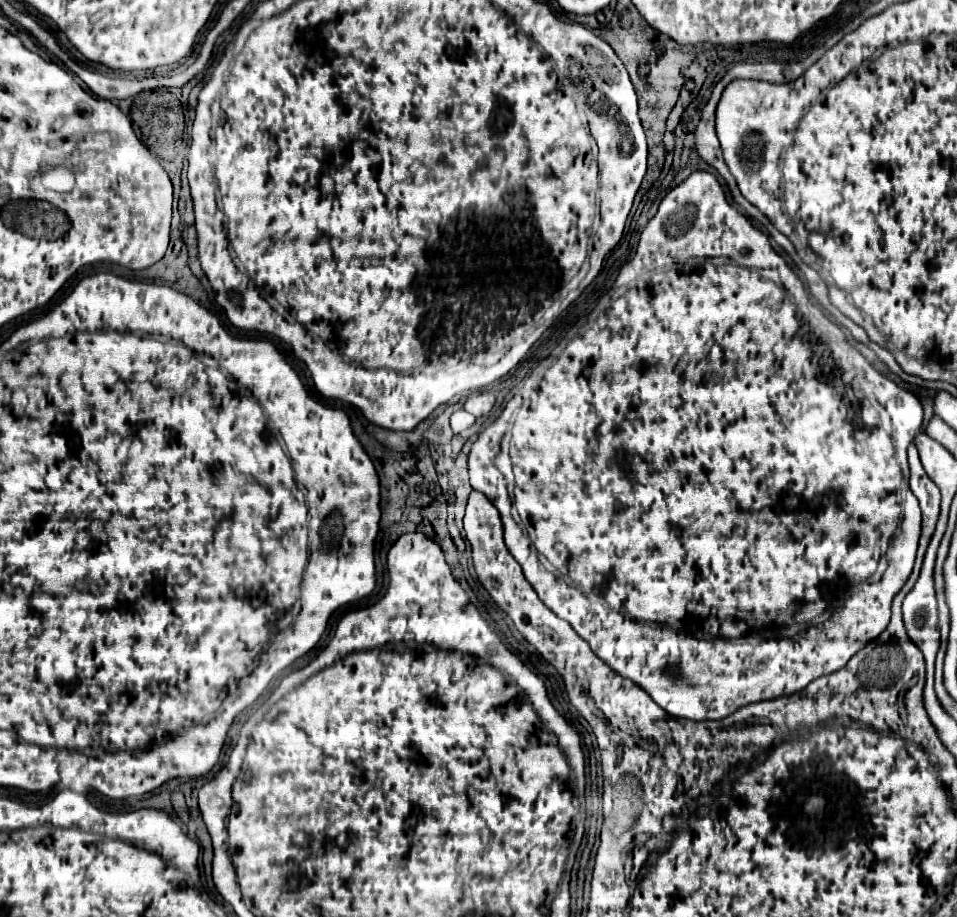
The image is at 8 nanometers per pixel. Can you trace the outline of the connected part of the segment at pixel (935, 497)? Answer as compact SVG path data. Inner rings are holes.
M914 444L908 446L908 464L910 464L910 490L918 498L922 508L922 536L920 536L918 556L924 556L940 512L940 490L924 472Z

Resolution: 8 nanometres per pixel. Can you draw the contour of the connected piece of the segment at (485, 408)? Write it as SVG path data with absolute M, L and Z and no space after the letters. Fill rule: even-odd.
M478 392L478 394L472 394L466 404L464 404L464 410L474 414L474 416L486 416L494 406L494 394L490 392Z

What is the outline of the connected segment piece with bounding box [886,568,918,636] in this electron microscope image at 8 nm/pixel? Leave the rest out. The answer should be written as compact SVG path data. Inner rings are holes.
M918 568L914 570L914 574L908 578L906 586L898 592L898 596L896 596L894 602L892 602L892 624L886 628L886 636L892 636L892 632L898 632L900 636L904 636L904 634L902 634L902 632L904 632L904 626L902 626L902 618L900 618L900 602L902 602L902 598L908 594L908 590L912 588L912 584L914 584L914 580L916 580L916 572L918 572Z

